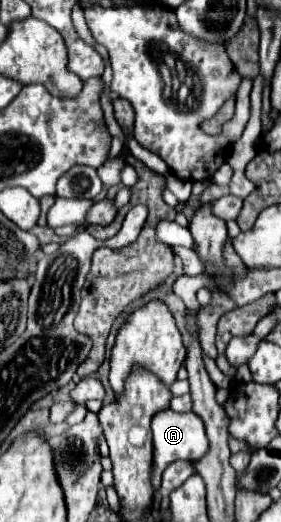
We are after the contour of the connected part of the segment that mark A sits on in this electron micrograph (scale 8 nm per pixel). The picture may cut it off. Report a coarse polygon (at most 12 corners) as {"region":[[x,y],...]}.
{"region":[[195,412],[153,416],[153,490],[171,462],[207,452]]}

